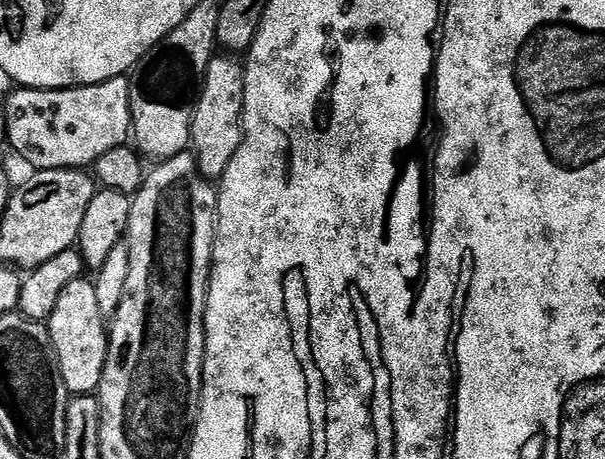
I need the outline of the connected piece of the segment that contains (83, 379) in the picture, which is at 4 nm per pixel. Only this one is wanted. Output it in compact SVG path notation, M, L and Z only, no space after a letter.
M80 277L65 285L61 297L57 297L57 305L49 320L49 330L51 348L55 350L55 360L59 363L59 372L68 392L72 396L98 392L107 360L109 327L97 305L97 289L90 278Z

